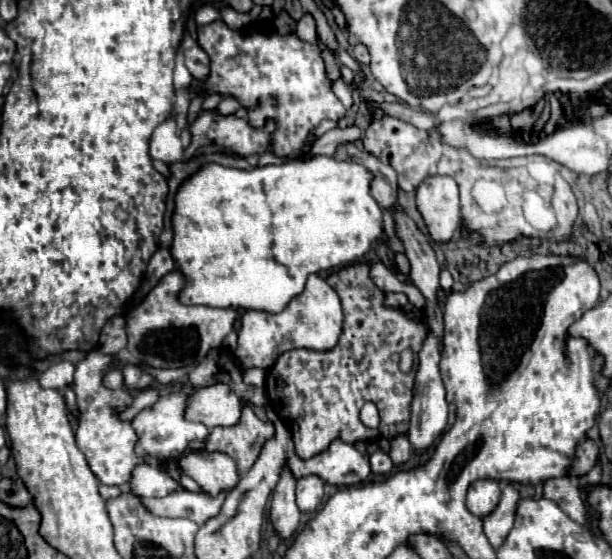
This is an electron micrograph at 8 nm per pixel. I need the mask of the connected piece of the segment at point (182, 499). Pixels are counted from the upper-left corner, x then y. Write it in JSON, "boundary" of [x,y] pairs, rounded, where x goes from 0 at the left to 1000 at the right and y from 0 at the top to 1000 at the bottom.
{"boundary":[[[297,875],[265,893],[232,893],[232,900],[239,900],[239,907],[245,907],[245,914],[258,925],[304,925],[324,939],[333,939],[363,914],[366,889]]]}

